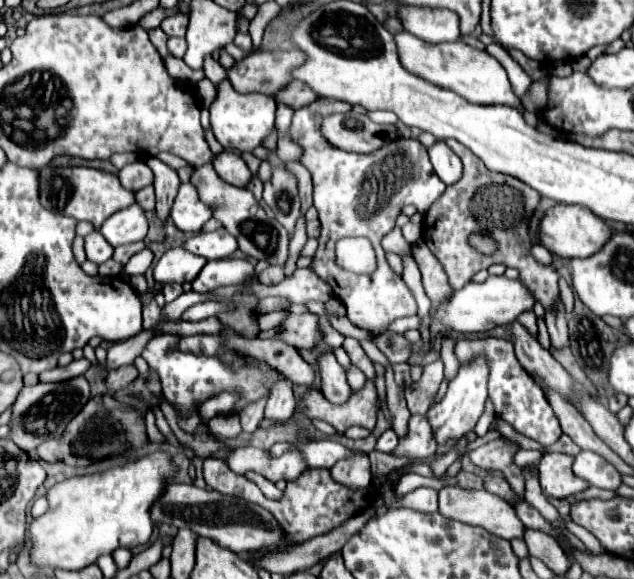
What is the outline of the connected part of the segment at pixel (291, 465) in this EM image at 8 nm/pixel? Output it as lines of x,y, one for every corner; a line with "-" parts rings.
296,444
284,454
284,458
271,456
269,450
246,446
232,451
223,460
228,464
228,468
236,474
246,474
253,470
272,482
292,480
292,478
300,476
304,470
308,470
308,466
304,464
304,460
298,454

